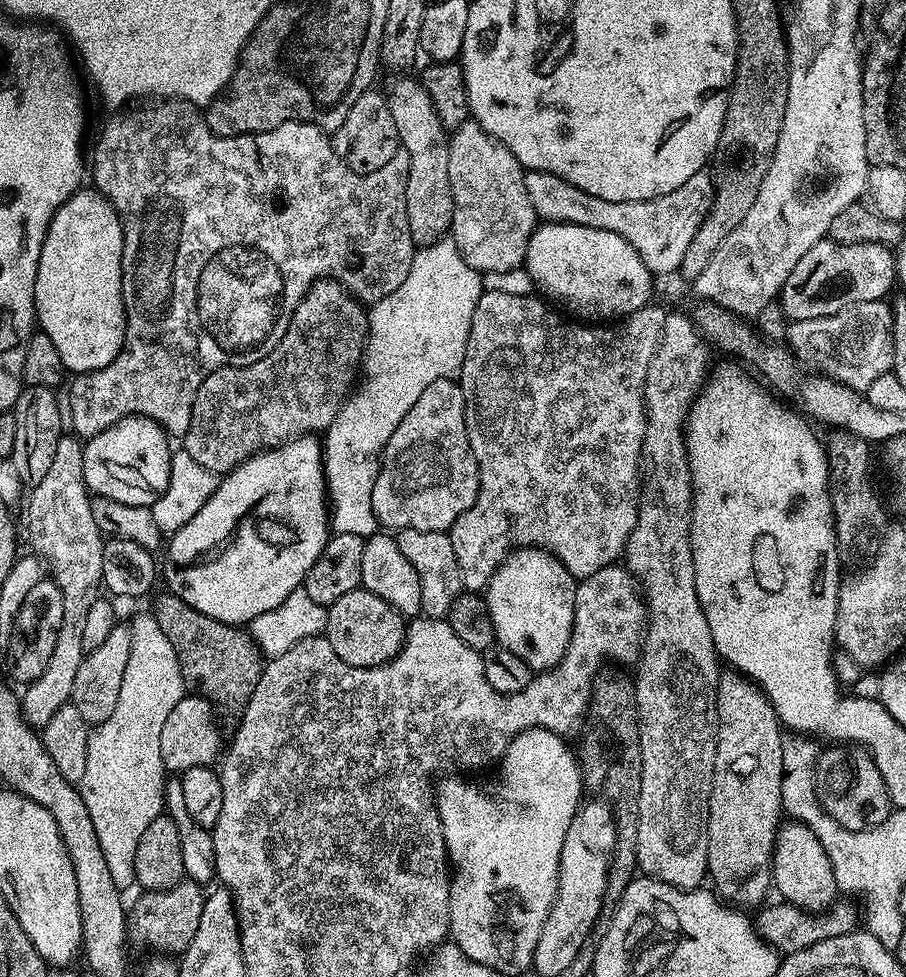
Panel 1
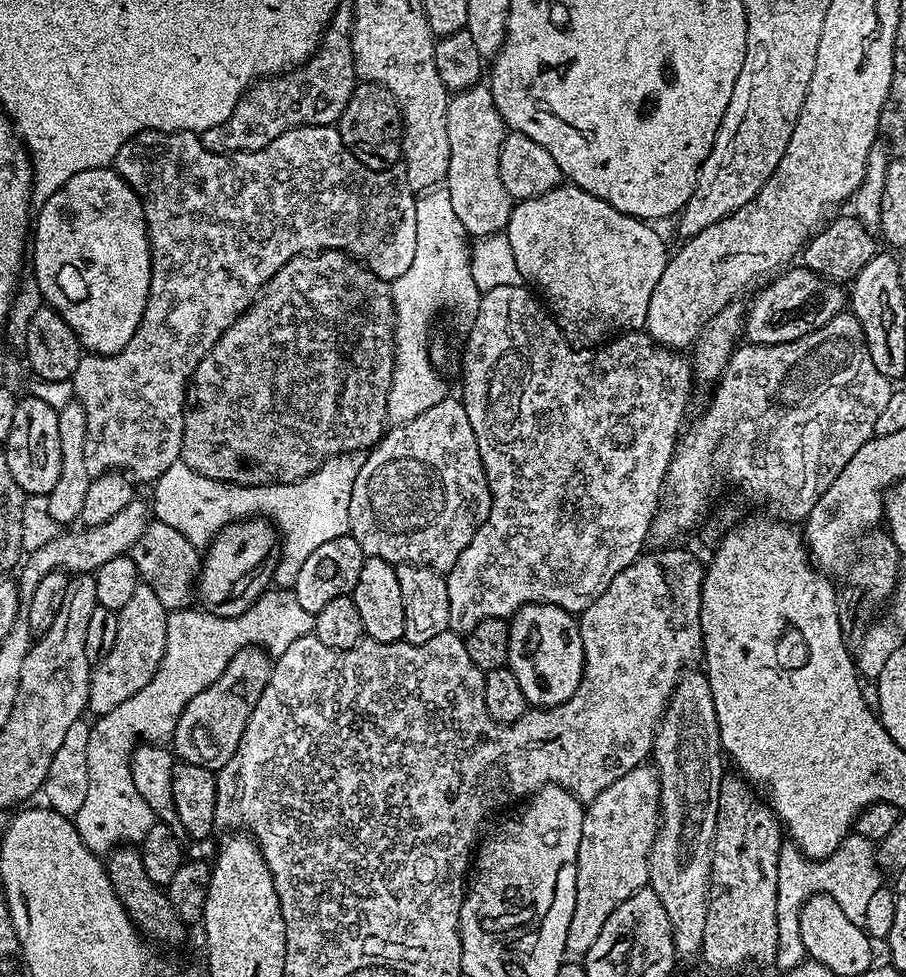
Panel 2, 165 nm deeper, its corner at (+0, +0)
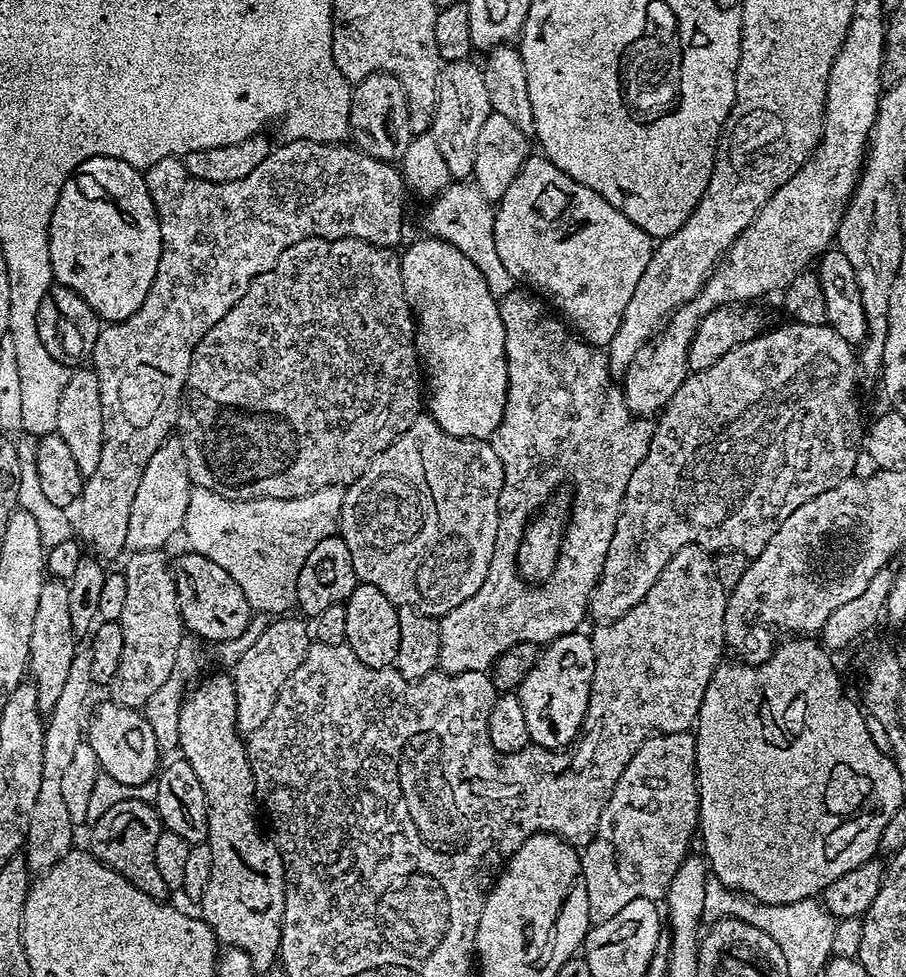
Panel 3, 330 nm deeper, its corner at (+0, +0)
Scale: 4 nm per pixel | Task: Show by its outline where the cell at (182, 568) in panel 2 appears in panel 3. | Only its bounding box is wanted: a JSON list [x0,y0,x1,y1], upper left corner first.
[171,550,254,644]

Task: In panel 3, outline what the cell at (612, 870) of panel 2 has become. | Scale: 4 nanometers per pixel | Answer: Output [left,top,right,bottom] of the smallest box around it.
[580,731,700,925]

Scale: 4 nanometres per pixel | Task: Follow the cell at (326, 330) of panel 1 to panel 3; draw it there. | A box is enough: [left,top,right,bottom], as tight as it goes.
[178,236,422,500]

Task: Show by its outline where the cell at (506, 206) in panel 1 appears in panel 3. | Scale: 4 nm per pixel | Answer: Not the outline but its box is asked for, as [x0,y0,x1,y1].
[430,59,492,182]

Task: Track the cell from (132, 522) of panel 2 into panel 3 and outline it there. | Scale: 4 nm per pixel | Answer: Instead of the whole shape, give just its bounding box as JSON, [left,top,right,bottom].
[125,438,194,552]

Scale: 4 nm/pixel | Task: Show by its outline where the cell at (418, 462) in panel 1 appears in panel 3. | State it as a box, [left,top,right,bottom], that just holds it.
[338,414,504,617]

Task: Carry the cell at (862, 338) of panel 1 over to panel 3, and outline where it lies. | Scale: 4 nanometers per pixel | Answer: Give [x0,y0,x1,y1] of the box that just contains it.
[588,322,862,624]

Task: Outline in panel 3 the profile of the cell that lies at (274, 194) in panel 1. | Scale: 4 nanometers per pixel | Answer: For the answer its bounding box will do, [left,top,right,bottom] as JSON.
[78,140,406,562]

